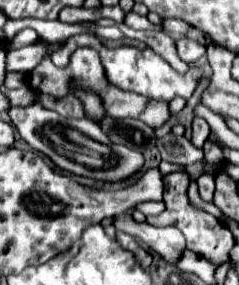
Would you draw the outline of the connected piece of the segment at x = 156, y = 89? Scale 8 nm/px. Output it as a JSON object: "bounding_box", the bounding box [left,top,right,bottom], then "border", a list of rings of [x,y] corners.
{"bounding_box":[51,35,203,101],"border":[[[79,35],[79,37],[73,37],[69,39],[67,43],[63,43],[61,49],[57,49],[53,55],[51,55],[51,61],[57,65],[57,67],[67,67],[69,63],[69,57],[71,53],[77,49],[77,47],[93,47],[99,57],[101,57],[101,63],[105,67],[105,77],[111,85],[123,89],[123,91],[133,91],[137,95],[143,95],[143,97],[149,97],[149,99],[163,99],[163,101],[169,101],[173,97],[183,97],[183,99],[189,99],[197,87],[197,83],[201,81],[203,77],[203,71],[197,69],[197,67],[189,67],[187,73],[177,73],[165,59],[161,59],[155,51],[151,49],[137,49],[137,47],[131,47],[131,45],[121,45],[121,47],[115,47],[115,49],[109,49],[105,47],[101,41],[97,41],[95,37],[91,35]]]}

